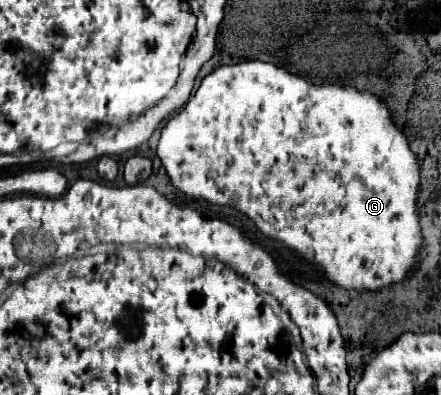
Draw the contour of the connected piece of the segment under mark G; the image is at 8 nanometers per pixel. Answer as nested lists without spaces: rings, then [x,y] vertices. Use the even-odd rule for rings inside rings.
[[[247,60],[235,66],[219,66],[203,78],[201,86],[189,98],[185,108],[165,124],[165,130],[161,132],[161,140],[157,146],[157,156],[161,158],[175,188],[193,198],[205,198],[215,204],[229,204],[239,208],[257,224],[257,228],[263,234],[285,242],[305,260],[321,266],[325,276],[337,286],[355,290],[379,290],[381,286],[389,286],[391,282],[401,282],[405,274],[417,264],[417,250],[423,242],[415,206],[419,188],[419,162],[415,154],[409,150],[407,138],[393,124],[385,104],[369,92],[359,92],[355,88],[307,84],[303,78],[293,76],[275,64],[257,60]]]

